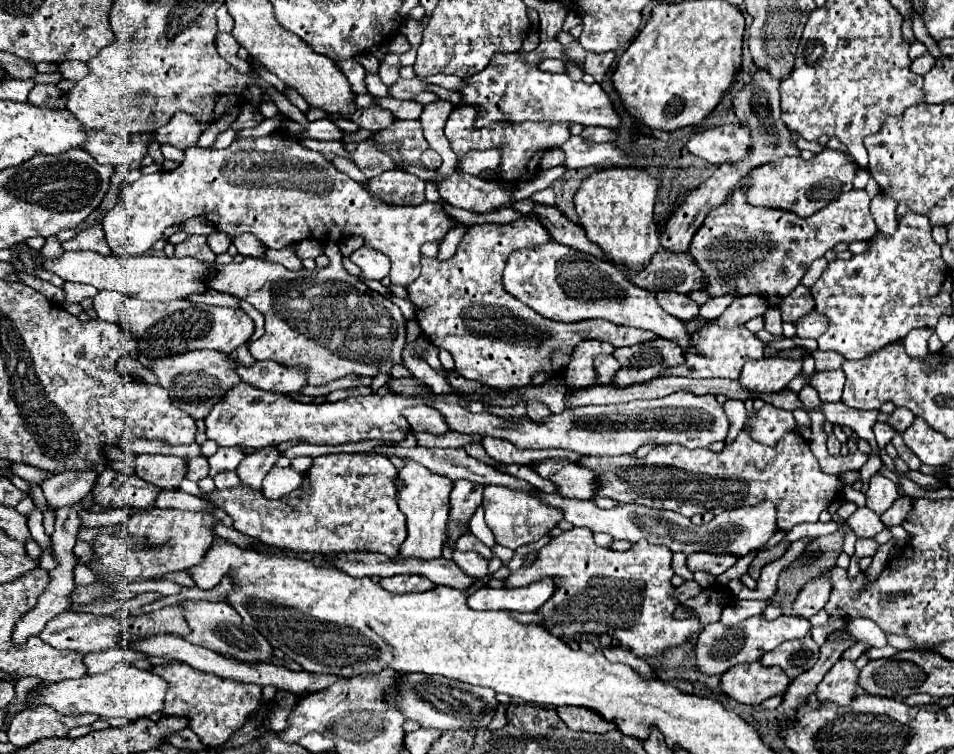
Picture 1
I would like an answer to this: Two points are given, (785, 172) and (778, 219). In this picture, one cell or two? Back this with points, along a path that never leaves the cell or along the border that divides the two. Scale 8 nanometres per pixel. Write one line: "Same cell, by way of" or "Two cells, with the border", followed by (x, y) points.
Two cells, with the border (737, 188), (745, 192), (747, 202), (750, 205), (794, 212), (801, 218), (812, 216), (837, 198)

